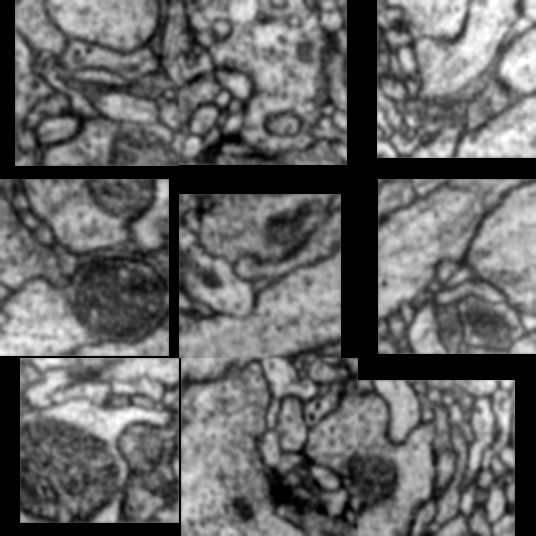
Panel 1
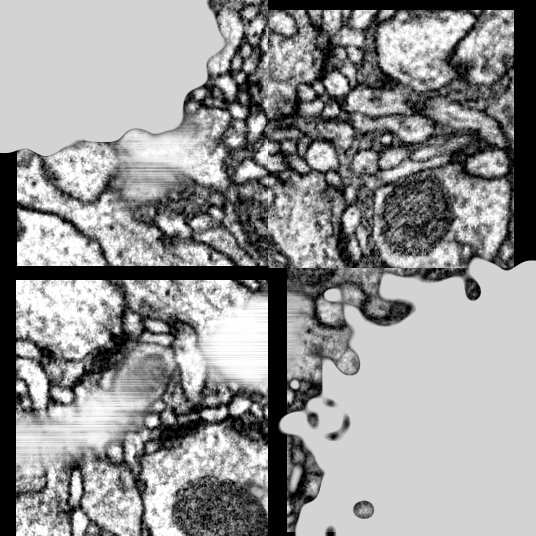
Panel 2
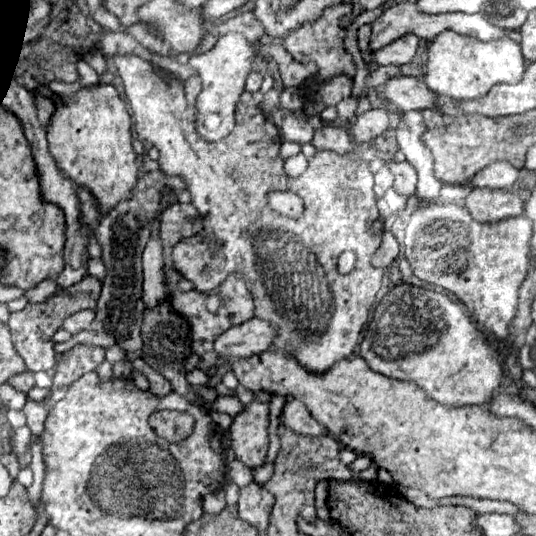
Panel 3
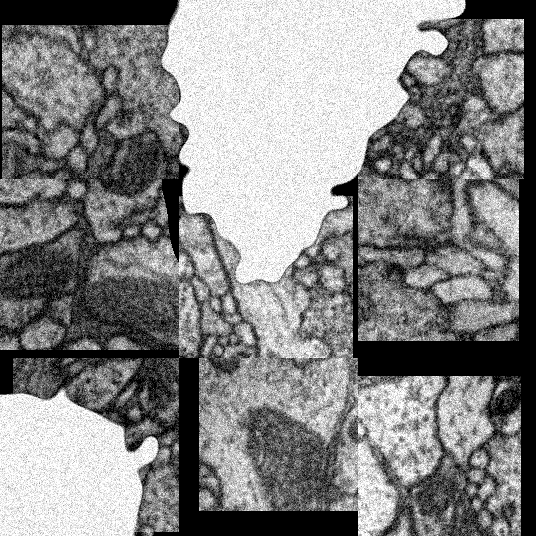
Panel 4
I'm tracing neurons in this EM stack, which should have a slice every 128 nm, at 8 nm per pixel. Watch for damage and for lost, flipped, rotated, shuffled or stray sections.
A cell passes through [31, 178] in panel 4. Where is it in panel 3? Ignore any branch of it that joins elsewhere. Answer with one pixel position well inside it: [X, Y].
[77, 322]

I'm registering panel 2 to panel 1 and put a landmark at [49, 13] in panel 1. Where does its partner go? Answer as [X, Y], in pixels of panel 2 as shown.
[499, 46]

